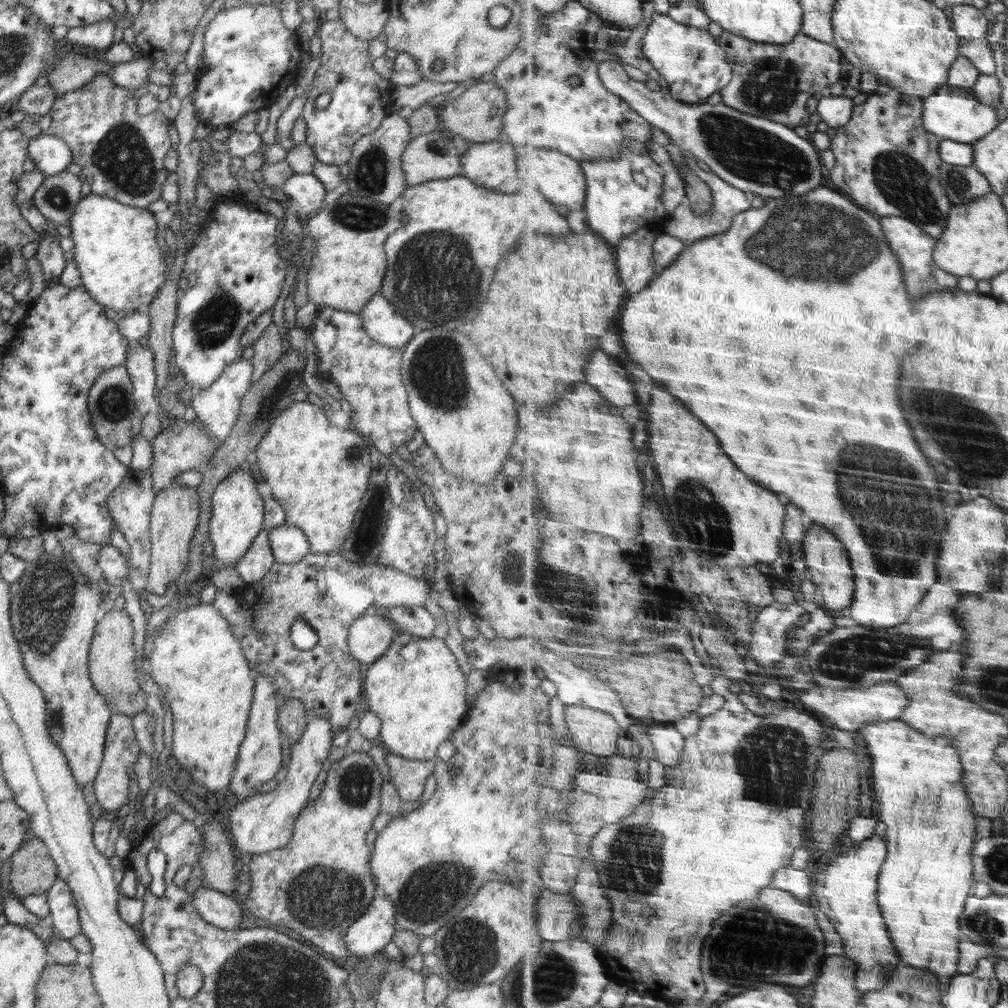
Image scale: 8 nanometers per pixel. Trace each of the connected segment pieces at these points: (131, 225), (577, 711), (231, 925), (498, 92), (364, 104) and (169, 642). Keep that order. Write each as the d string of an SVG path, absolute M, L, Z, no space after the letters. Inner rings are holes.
M92 193L80 197L69 223L74 241L73 258L83 287L98 304L130 314L143 311L152 302L165 281L168 266L156 239L156 223L148 209L126 206Z
M568 705L566 716L580 751L607 757L620 750L618 742L625 731L613 714L588 705Z
M203 885L193 892L191 905L210 924L224 929L240 929L244 907L232 896Z
M485 78L476 86L463 91L458 98L449 100L442 110L443 126L451 136L461 136L472 143L486 143L503 139L503 114L508 108L506 93L492 79Z
M340 18L323 19L317 34L322 41L320 68L301 115L308 129L306 143L312 147L318 161L345 168L354 144L362 136L375 132L387 116L390 106L393 105L390 94L396 86L382 79L382 74L373 68L374 58L367 53L369 41L348 32ZM325 92L332 97L330 104L324 110L318 110L314 103Z
M211 603L178 610L154 638L146 668L174 714L171 755L175 761L190 774L192 782L211 791L229 786L245 737L255 684L228 621Z

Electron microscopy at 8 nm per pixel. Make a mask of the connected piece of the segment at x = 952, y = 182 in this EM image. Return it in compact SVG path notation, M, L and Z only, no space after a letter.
M945 162L941 168L941 181L950 200L958 206L974 203L993 192L993 184L974 165Z

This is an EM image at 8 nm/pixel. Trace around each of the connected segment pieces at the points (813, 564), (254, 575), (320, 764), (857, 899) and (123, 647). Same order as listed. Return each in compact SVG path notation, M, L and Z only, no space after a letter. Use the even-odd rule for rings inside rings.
M814 523L807 532L804 543L805 561L812 574L813 582L819 587L825 597L826 608L829 610L844 610L853 606L857 591L857 573L846 545L826 526Z
M263 528L252 541L250 549L234 565L238 575L247 583L262 580L276 560L268 540L268 528Z
M325 718L310 719L303 730L303 735L295 743L291 743L288 771L278 787L267 793L251 794L240 800L230 811L230 835L234 840L234 849L237 848L249 857L280 849L290 842L294 834L294 821L308 802L311 786L318 773L327 768L334 735L331 724Z
M875 835L864 844L840 854L836 862L818 874L815 895L845 942L845 955L858 963L857 987L864 993L888 986L892 973L902 964L901 954L886 926L879 901L879 880L889 858L889 842Z
M121 606L101 614L90 643L88 670L94 689L106 701L110 710L134 717L148 710L146 706L148 695L140 689L137 667L134 665L136 652L132 641L134 629L131 623L131 618Z

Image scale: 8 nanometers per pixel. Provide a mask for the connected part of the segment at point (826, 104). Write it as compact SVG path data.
M824 94L813 104L813 107L822 116L822 120L838 130L853 119L857 105L853 98L848 98L848 96L832 97Z

